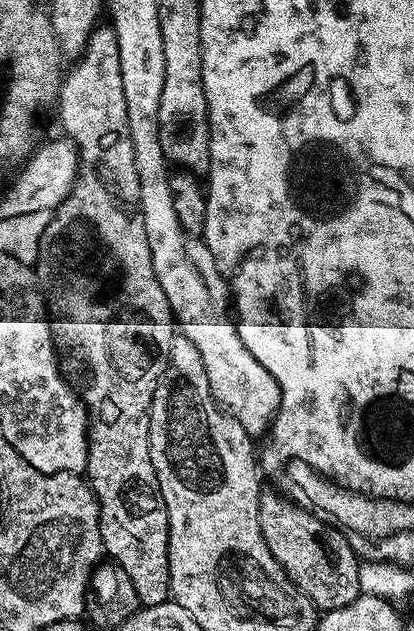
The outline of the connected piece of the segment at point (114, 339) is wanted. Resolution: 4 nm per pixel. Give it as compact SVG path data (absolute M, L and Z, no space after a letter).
M110 26L93 28L86 42L84 51L80 53L72 69L67 69L58 89L58 105L60 104L60 128L69 136L71 147L76 149L76 178L68 197L57 203L52 212L52 220L40 239L40 248L34 261L34 275L38 291L44 297L44 306L48 317L48 325L52 331L52 343L56 345L56 354L60 362L60 372L68 381L68 387L76 397L84 403L88 410L88 466L86 479L100 507L100 529L105 553L114 561L117 568L123 570L126 578L130 578L130 586L134 586L134 594L138 594L141 605L162 603L170 596L170 566L168 565L168 515L161 503L160 487L156 481L156 471L150 458L148 445L148 411L154 398L154 390L159 386L164 372L168 369L168 355L174 335L174 317L172 307L154 274L154 266L150 258L150 246L146 238L146 230L140 213L140 187L138 186L138 170L134 166L134 146L130 142L130 130L126 118L126 94L122 94L122 62L118 58L118 40Z

